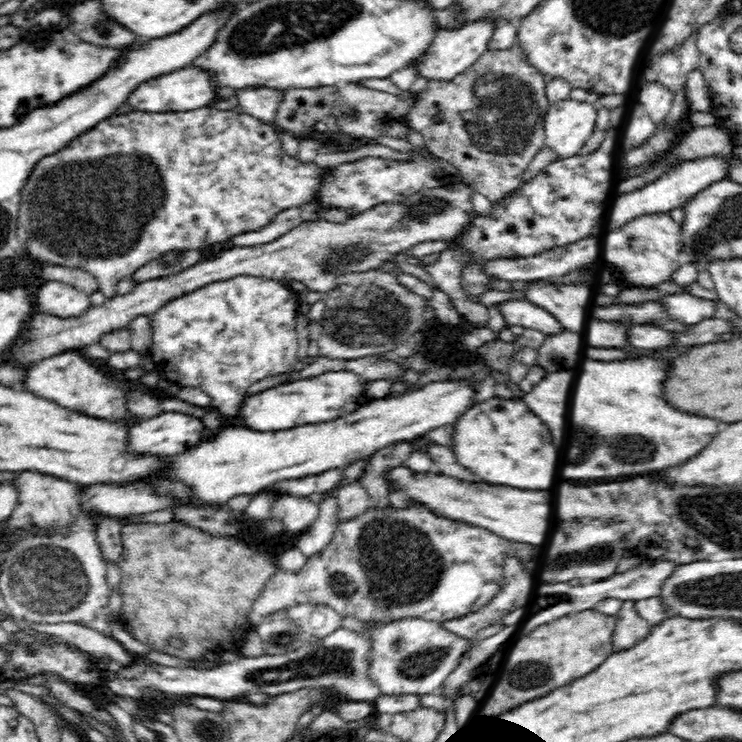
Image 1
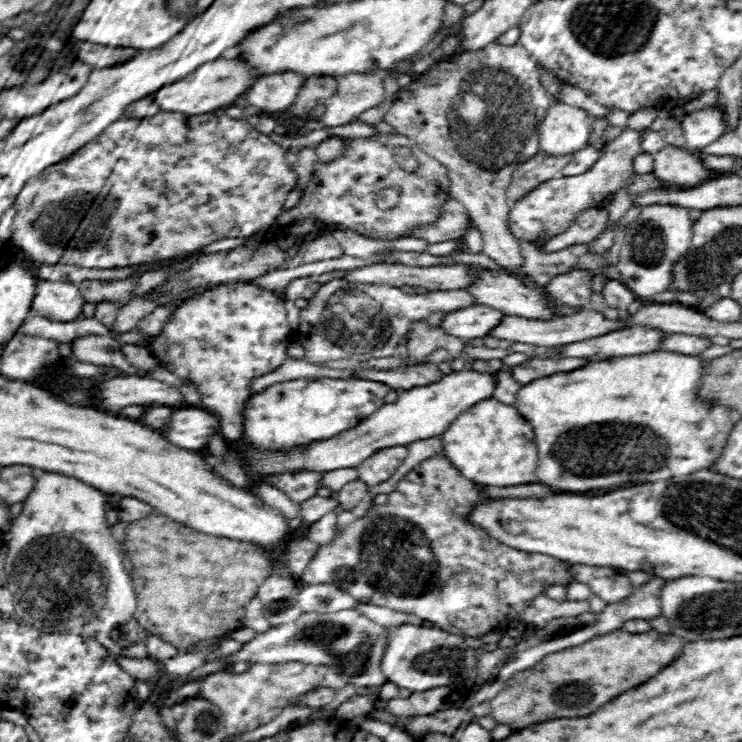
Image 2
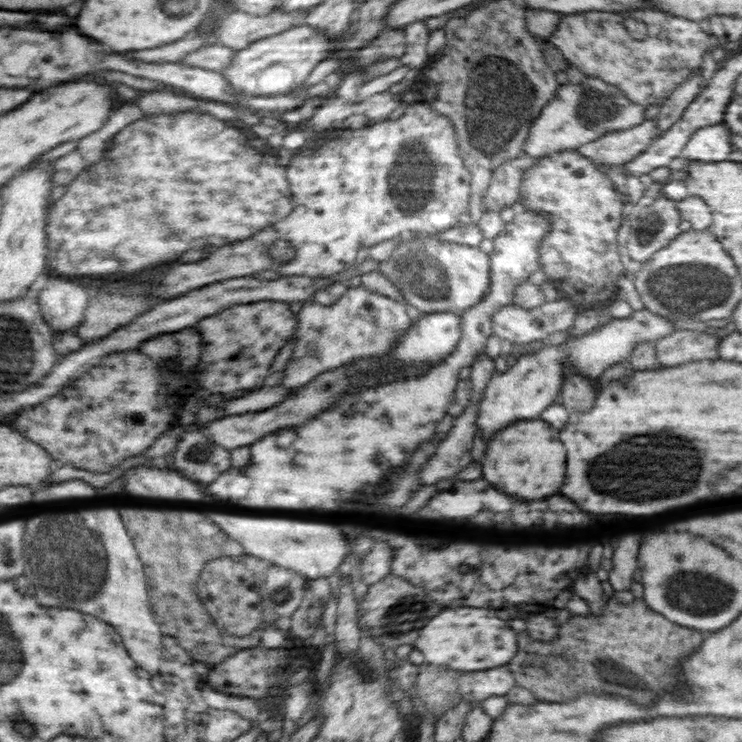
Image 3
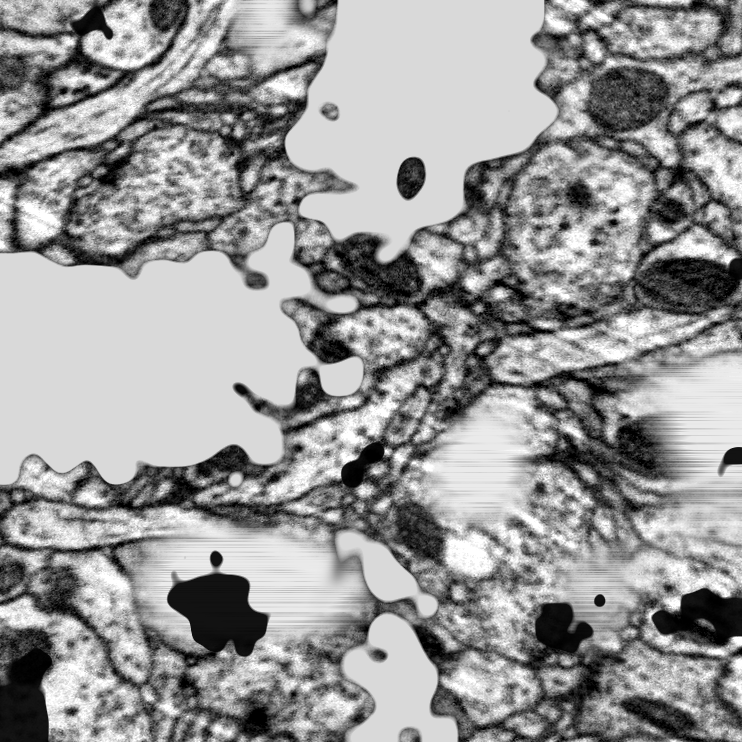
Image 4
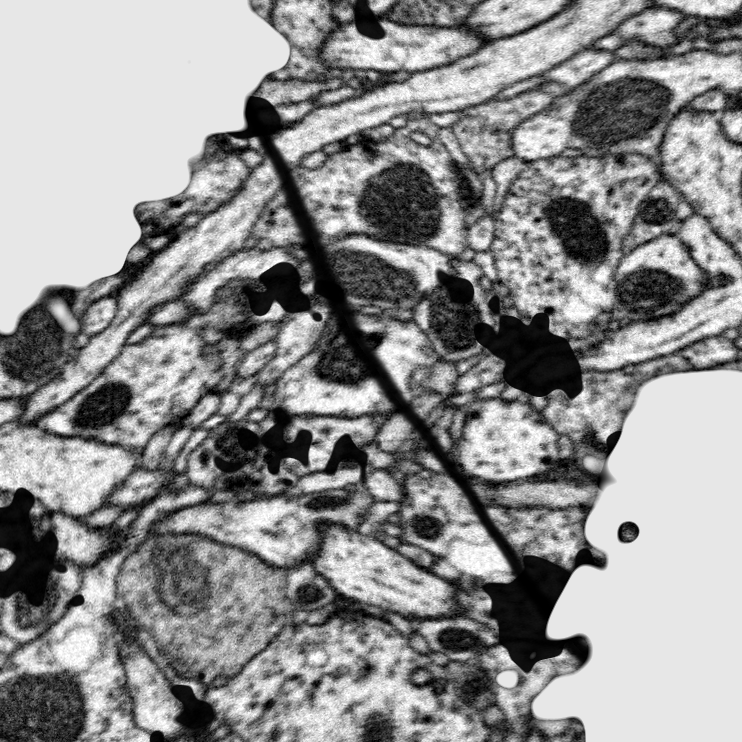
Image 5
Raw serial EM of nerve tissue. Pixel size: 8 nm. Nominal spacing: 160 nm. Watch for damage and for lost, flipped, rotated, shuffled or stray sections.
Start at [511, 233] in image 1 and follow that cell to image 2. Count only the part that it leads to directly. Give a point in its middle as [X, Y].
[550, 211]

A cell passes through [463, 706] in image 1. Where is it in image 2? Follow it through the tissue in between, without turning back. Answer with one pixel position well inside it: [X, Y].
[474, 741]

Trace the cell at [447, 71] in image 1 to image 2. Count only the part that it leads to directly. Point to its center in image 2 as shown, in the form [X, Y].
[505, 10]

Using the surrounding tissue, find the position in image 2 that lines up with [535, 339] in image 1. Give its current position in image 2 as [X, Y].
[506, 343]

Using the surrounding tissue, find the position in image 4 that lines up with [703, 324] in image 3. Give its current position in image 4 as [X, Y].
[710, 317]

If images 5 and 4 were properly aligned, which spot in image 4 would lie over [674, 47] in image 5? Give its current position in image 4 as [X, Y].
[672, 42]

